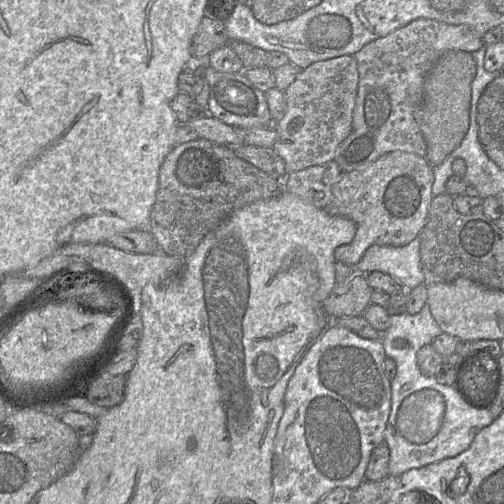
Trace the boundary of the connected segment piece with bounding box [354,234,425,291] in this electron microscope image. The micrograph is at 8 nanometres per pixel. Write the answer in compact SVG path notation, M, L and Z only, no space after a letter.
M418 236L405 246L371 245L354 266L361 274L379 271L398 280L410 291L425 283L420 263L420 239Z

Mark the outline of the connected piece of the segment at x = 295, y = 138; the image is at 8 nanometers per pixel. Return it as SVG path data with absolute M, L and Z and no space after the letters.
M344 55L312 63L301 70L296 79L284 90L286 112L280 120L272 124L277 132L277 139L272 149L283 159L287 173L334 160L337 148L351 131L358 81L354 56Z

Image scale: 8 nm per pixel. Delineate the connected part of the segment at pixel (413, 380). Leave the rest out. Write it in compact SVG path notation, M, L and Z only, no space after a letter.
M428 304L414 315L407 312L391 315L388 329L382 333L385 354L396 362L396 375L390 381L391 410L384 431L384 442L390 451L389 475L401 476L410 469L457 456L468 449L477 433L495 419L488 407L470 405L456 386L442 385L434 376L421 373L417 351L442 333Z

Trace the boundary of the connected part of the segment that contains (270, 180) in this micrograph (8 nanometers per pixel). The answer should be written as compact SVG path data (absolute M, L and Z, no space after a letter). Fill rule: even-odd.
M198 138L175 146L165 157L158 175L158 190L147 229L155 238L159 252L169 256L189 256L200 242L231 214L255 203L268 200L283 191L283 180L276 179L237 157L233 150Z

